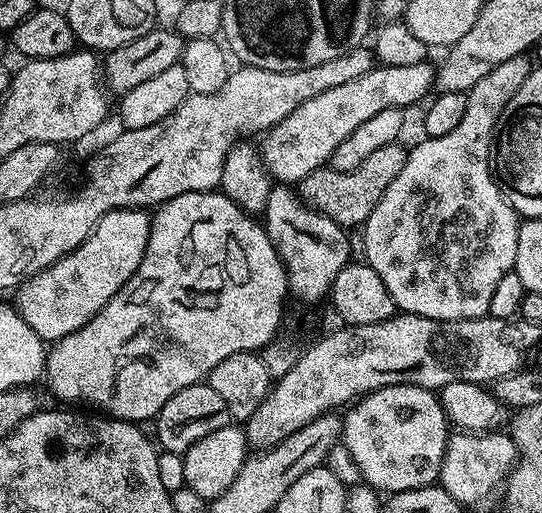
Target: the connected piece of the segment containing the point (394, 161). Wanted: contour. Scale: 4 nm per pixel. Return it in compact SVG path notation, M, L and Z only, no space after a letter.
M395 143L380 147L380 151L372 151L372 155L368 155L368 159L364 159L364 163L360 163L358 169L352 171L336 171L329 167L317 169L312 171L312 175L297 182L296 192L307 205L312 206L318 213L328 215L328 219L332 219L338 225L365 226L368 215L372 215L376 203L380 203L380 195L388 191L388 183L392 183L392 179L396 179L396 175L404 171L407 152L407 146Z

